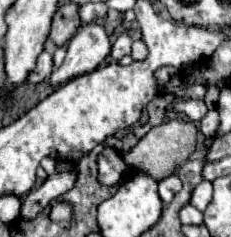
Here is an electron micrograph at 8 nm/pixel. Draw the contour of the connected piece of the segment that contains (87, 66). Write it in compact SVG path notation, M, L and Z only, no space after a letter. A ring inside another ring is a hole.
M92 22L78 28L74 38L68 42L68 52L64 64L50 74L48 82L52 86L62 86L64 82L96 70L104 58L110 54L110 40L104 26Z

